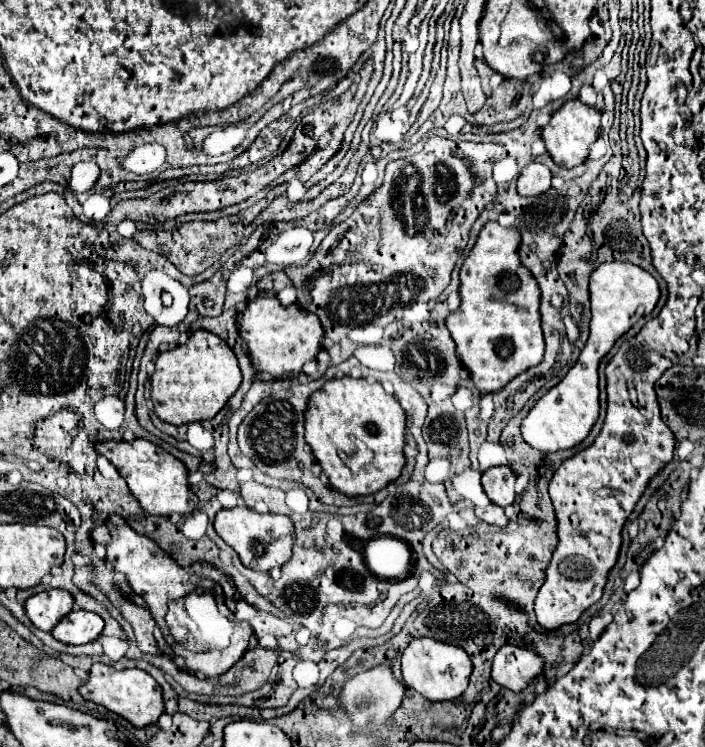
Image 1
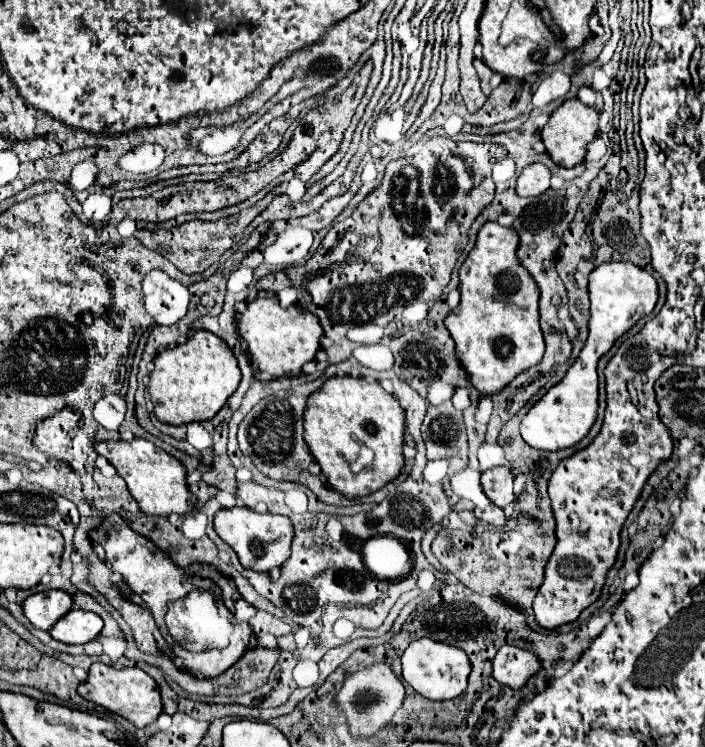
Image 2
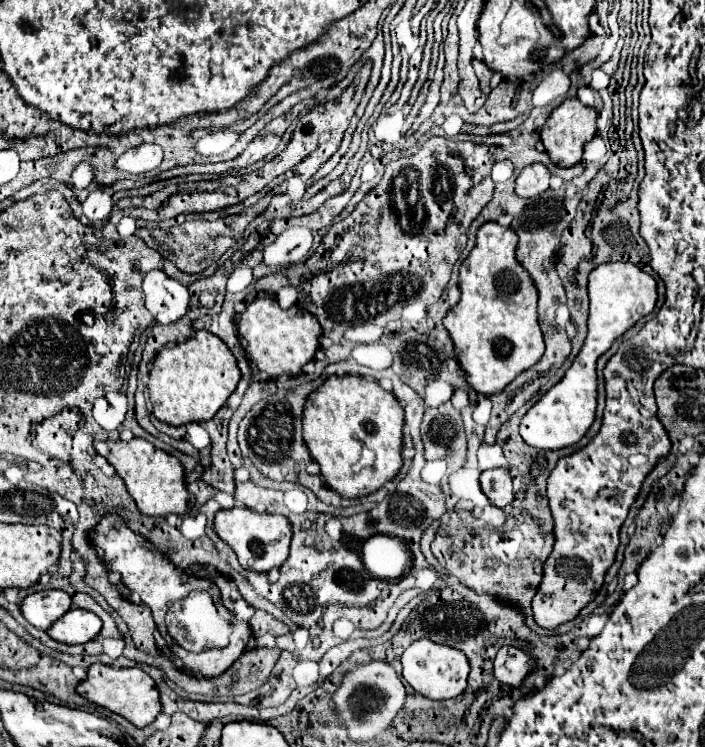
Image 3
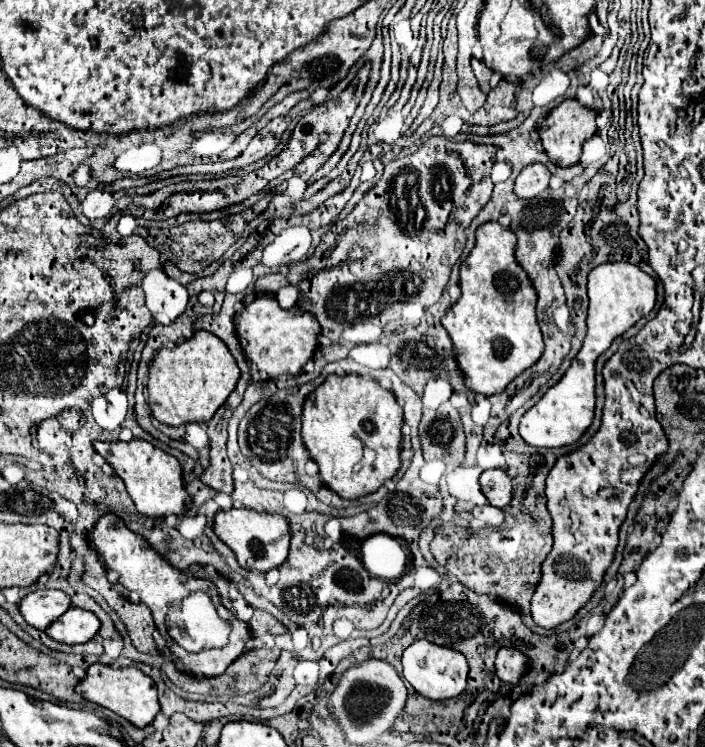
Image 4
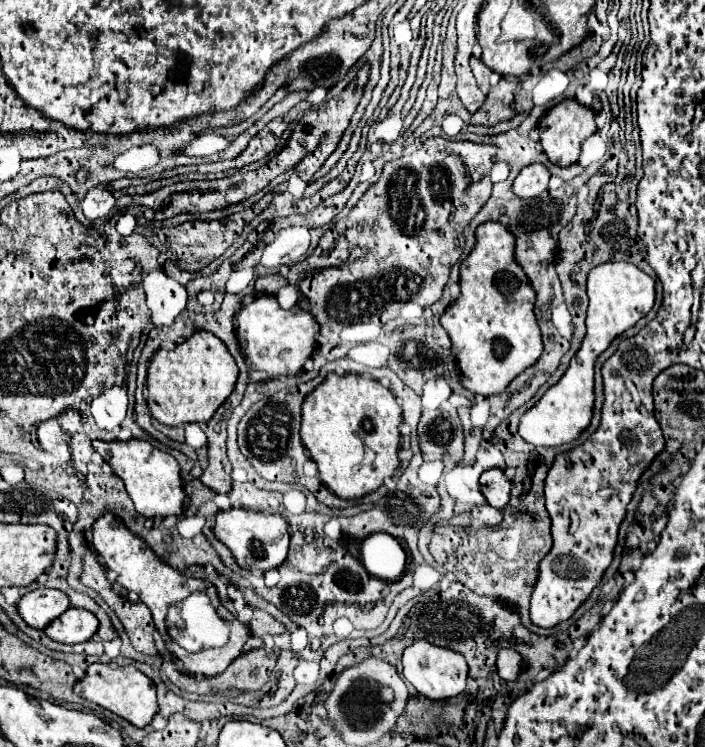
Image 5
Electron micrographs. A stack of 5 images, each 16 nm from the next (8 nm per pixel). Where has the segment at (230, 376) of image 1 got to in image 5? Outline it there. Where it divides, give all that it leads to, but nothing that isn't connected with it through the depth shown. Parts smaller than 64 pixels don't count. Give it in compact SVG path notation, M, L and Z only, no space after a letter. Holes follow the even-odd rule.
M206 330L194 332L174 350L158 350L148 364L148 408L154 420L166 426L208 422L230 396L238 378L236 362L220 338Z

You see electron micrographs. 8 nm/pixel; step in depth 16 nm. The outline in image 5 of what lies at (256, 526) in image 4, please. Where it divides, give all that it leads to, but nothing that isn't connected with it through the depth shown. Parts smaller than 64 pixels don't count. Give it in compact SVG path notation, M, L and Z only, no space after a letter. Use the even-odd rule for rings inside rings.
M230 508L216 514L214 536L232 552L236 564L244 570L272 570L278 568L288 554L288 522L280 514L262 514L246 508Z

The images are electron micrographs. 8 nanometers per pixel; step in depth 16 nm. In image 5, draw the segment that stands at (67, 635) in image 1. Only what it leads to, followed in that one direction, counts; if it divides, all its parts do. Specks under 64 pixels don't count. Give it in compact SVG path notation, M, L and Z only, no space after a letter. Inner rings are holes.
M68 608L44 628L44 634L60 644L80 644L90 640L96 634L96 628L98 620L92 612L84 608Z

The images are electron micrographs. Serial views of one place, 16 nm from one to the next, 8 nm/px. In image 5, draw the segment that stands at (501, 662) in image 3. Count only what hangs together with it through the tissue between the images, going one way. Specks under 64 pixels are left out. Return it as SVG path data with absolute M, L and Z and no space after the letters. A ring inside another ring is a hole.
M500 650L500 656L498 656L498 674L500 678L512 682L518 678L518 674L524 670L524 664L522 664L522 656L514 650Z

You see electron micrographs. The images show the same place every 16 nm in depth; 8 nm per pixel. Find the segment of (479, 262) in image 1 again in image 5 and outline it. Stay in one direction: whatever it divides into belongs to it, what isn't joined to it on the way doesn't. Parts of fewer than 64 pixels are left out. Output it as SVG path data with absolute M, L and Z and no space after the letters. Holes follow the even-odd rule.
M484 222L476 228L476 246L460 264L460 296L440 318L452 342L462 386L484 398L500 394L542 354L542 336L534 316L536 294L512 256L514 242L500 222Z

